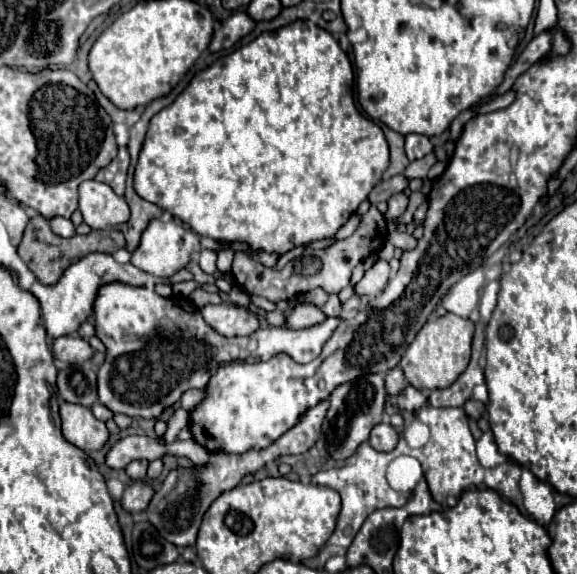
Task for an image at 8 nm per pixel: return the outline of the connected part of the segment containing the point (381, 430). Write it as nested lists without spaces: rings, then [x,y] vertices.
[[[380,423],[372,429],[372,435],[370,435],[370,445],[378,451],[392,451],[398,443],[400,435],[398,431],[390,425],[390,423]]]

